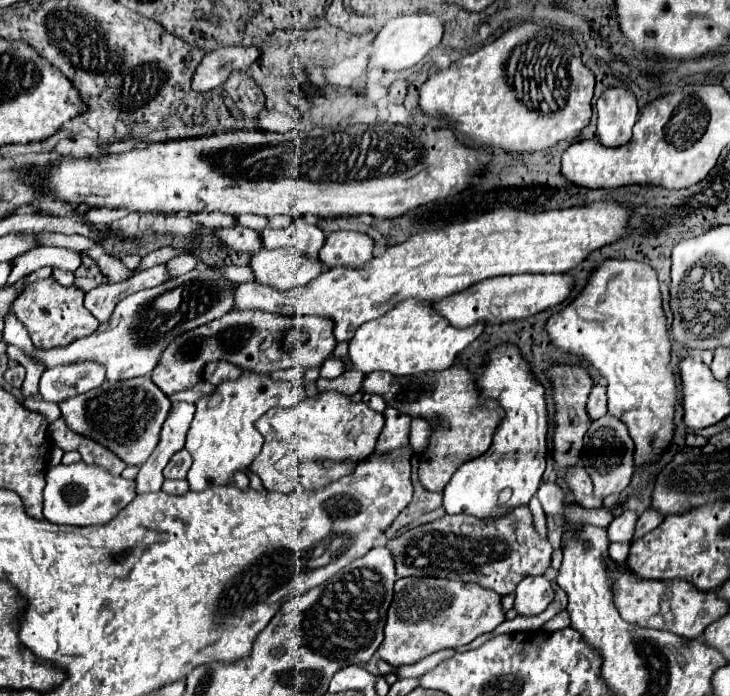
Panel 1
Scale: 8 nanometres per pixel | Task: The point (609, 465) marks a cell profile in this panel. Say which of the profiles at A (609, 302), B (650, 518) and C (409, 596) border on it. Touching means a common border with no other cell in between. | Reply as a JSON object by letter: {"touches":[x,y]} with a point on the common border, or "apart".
{"A":{"touches":[628,433]},"B":"apart","C":"apart"}

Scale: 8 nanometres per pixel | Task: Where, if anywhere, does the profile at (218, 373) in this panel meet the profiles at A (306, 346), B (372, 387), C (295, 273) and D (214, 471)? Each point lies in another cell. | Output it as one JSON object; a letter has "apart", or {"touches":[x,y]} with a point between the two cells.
{"A":{"touches":[221,360]},"B":"apart","C":"apart","D":{"touches":[230,380]}}

